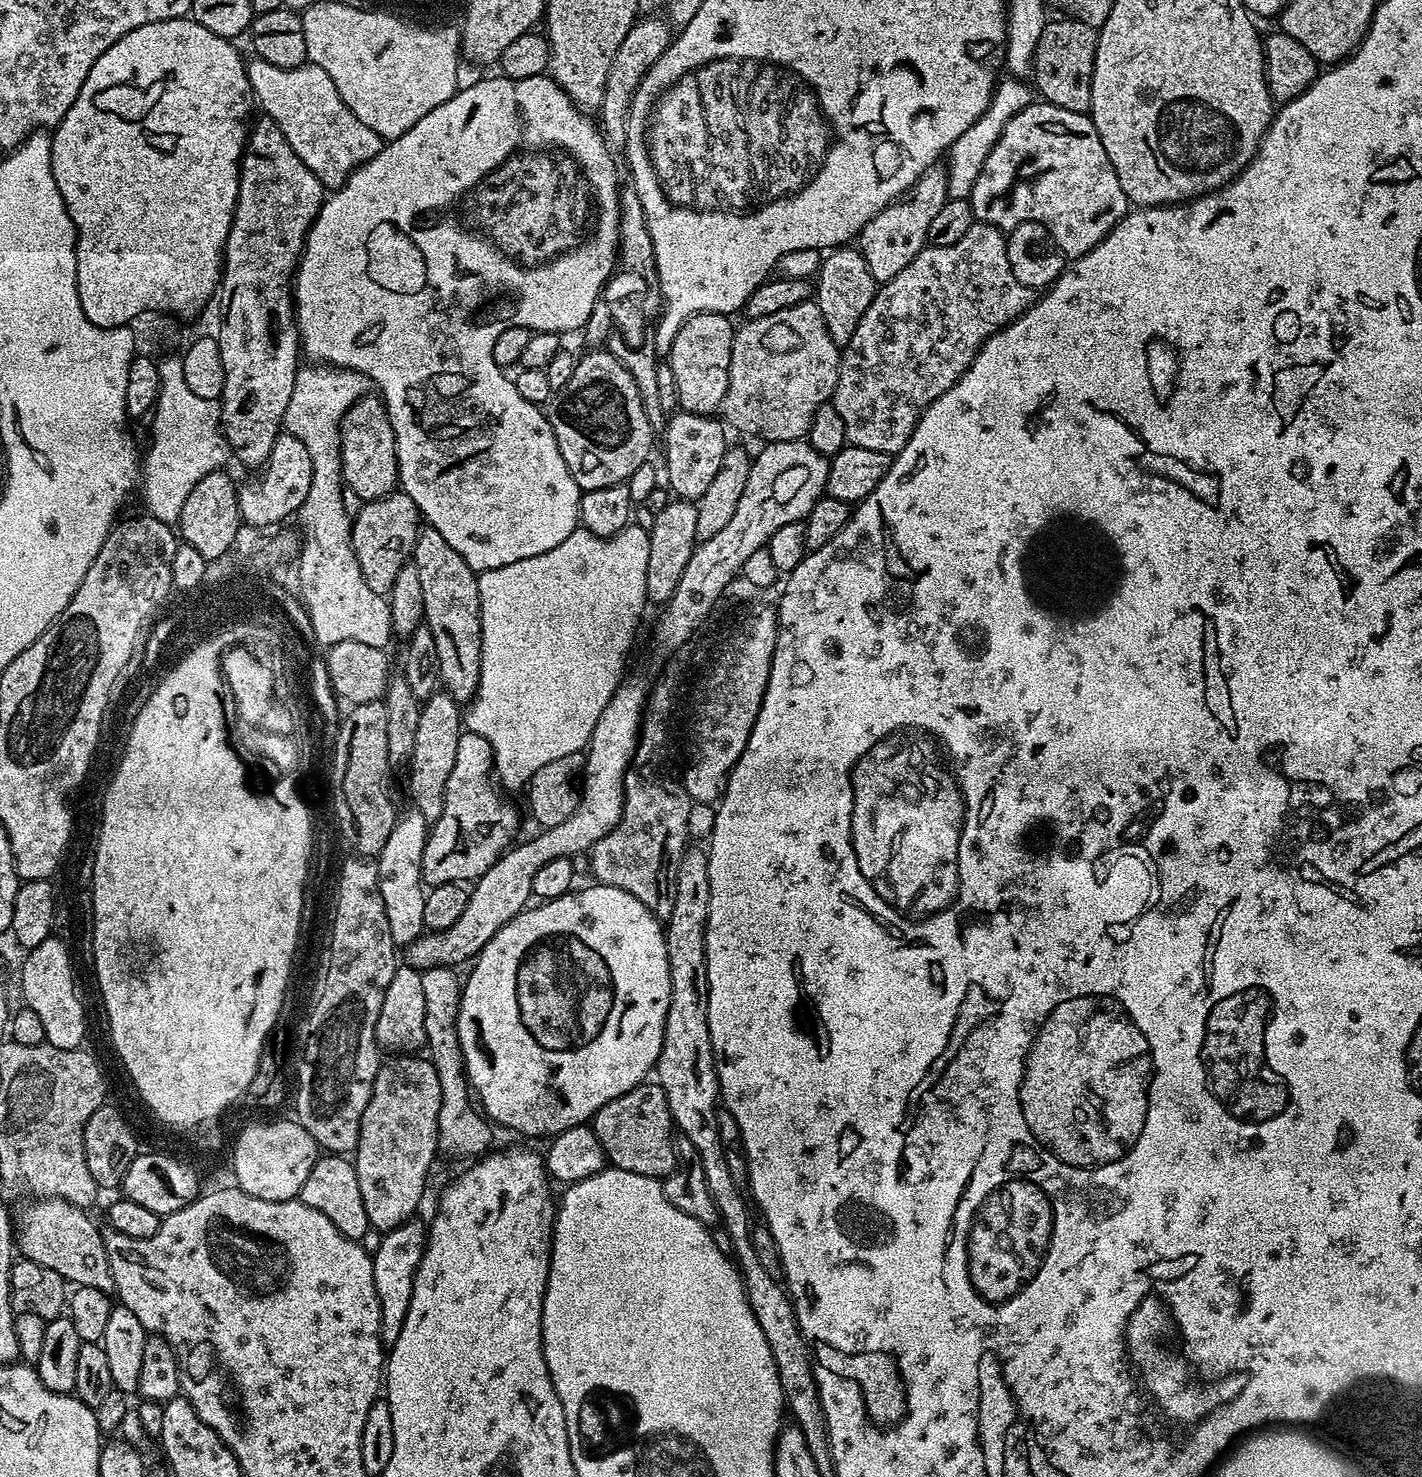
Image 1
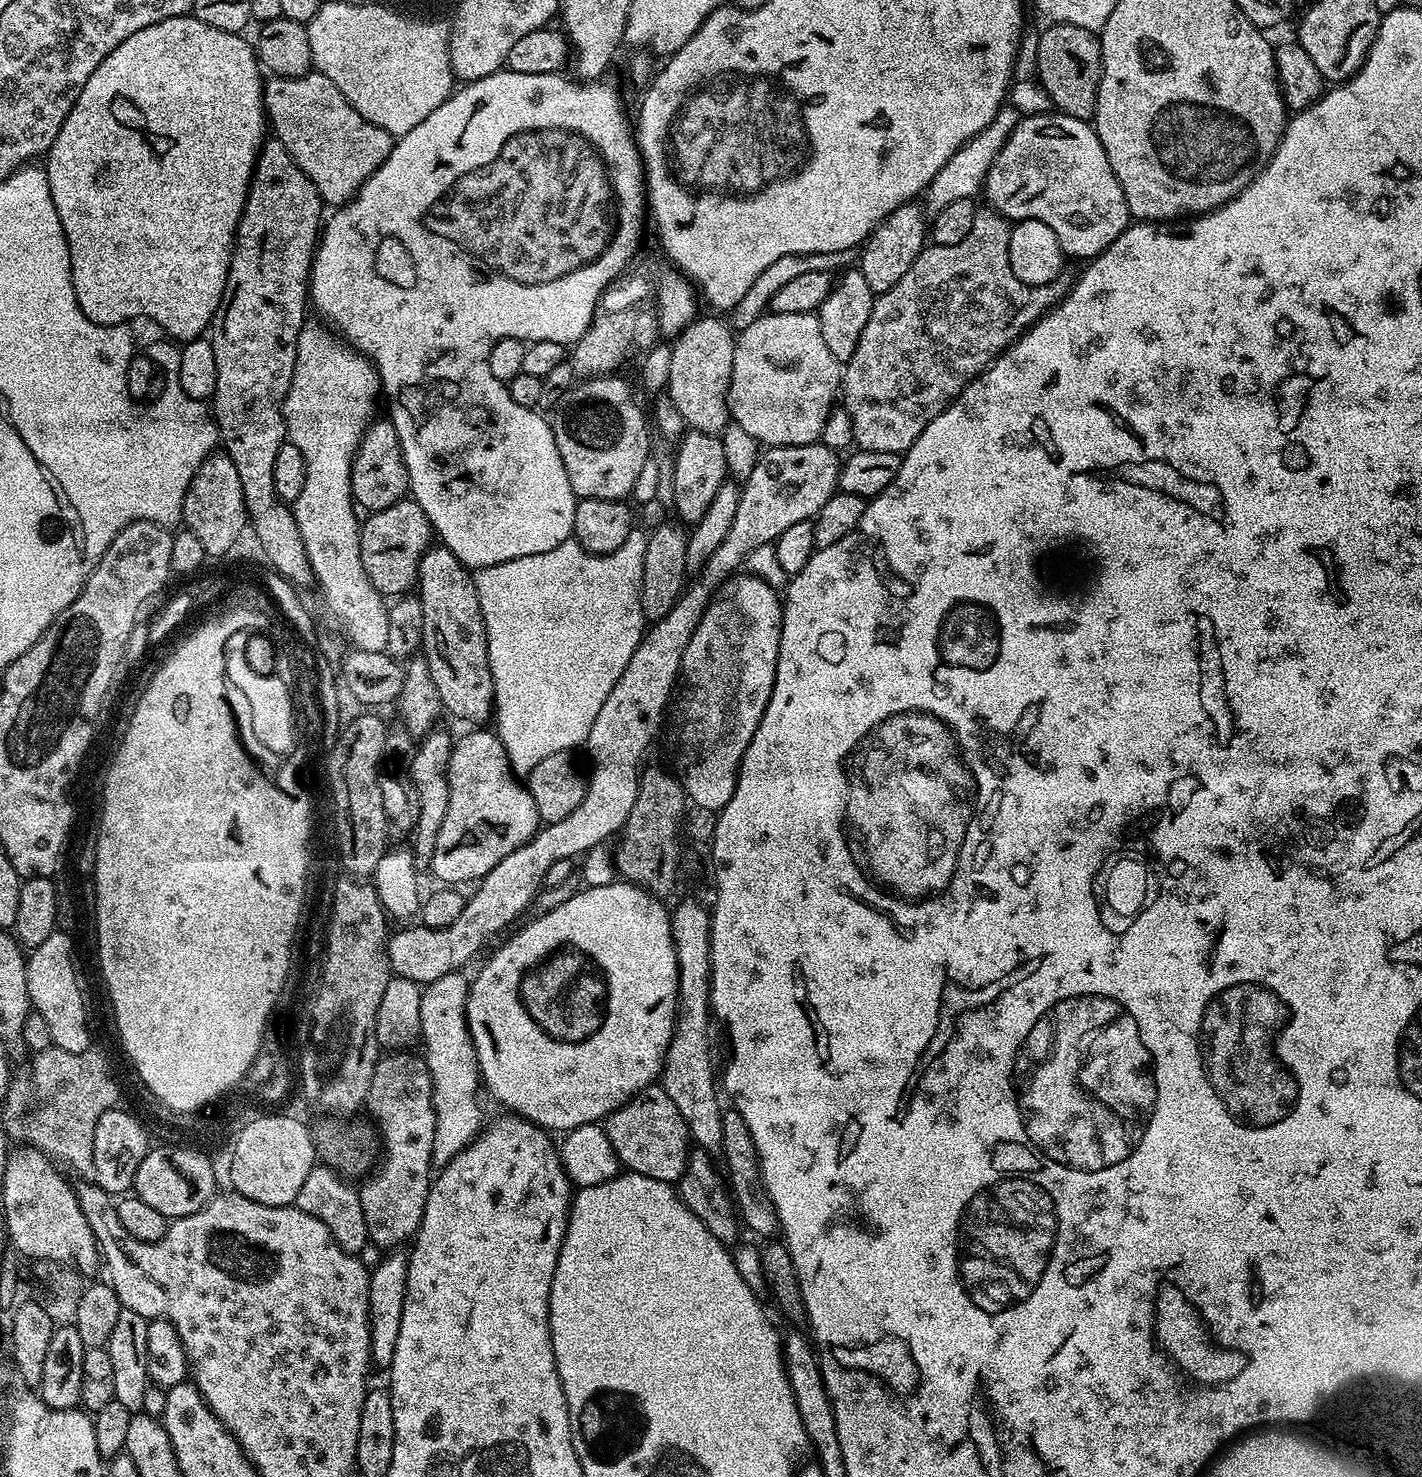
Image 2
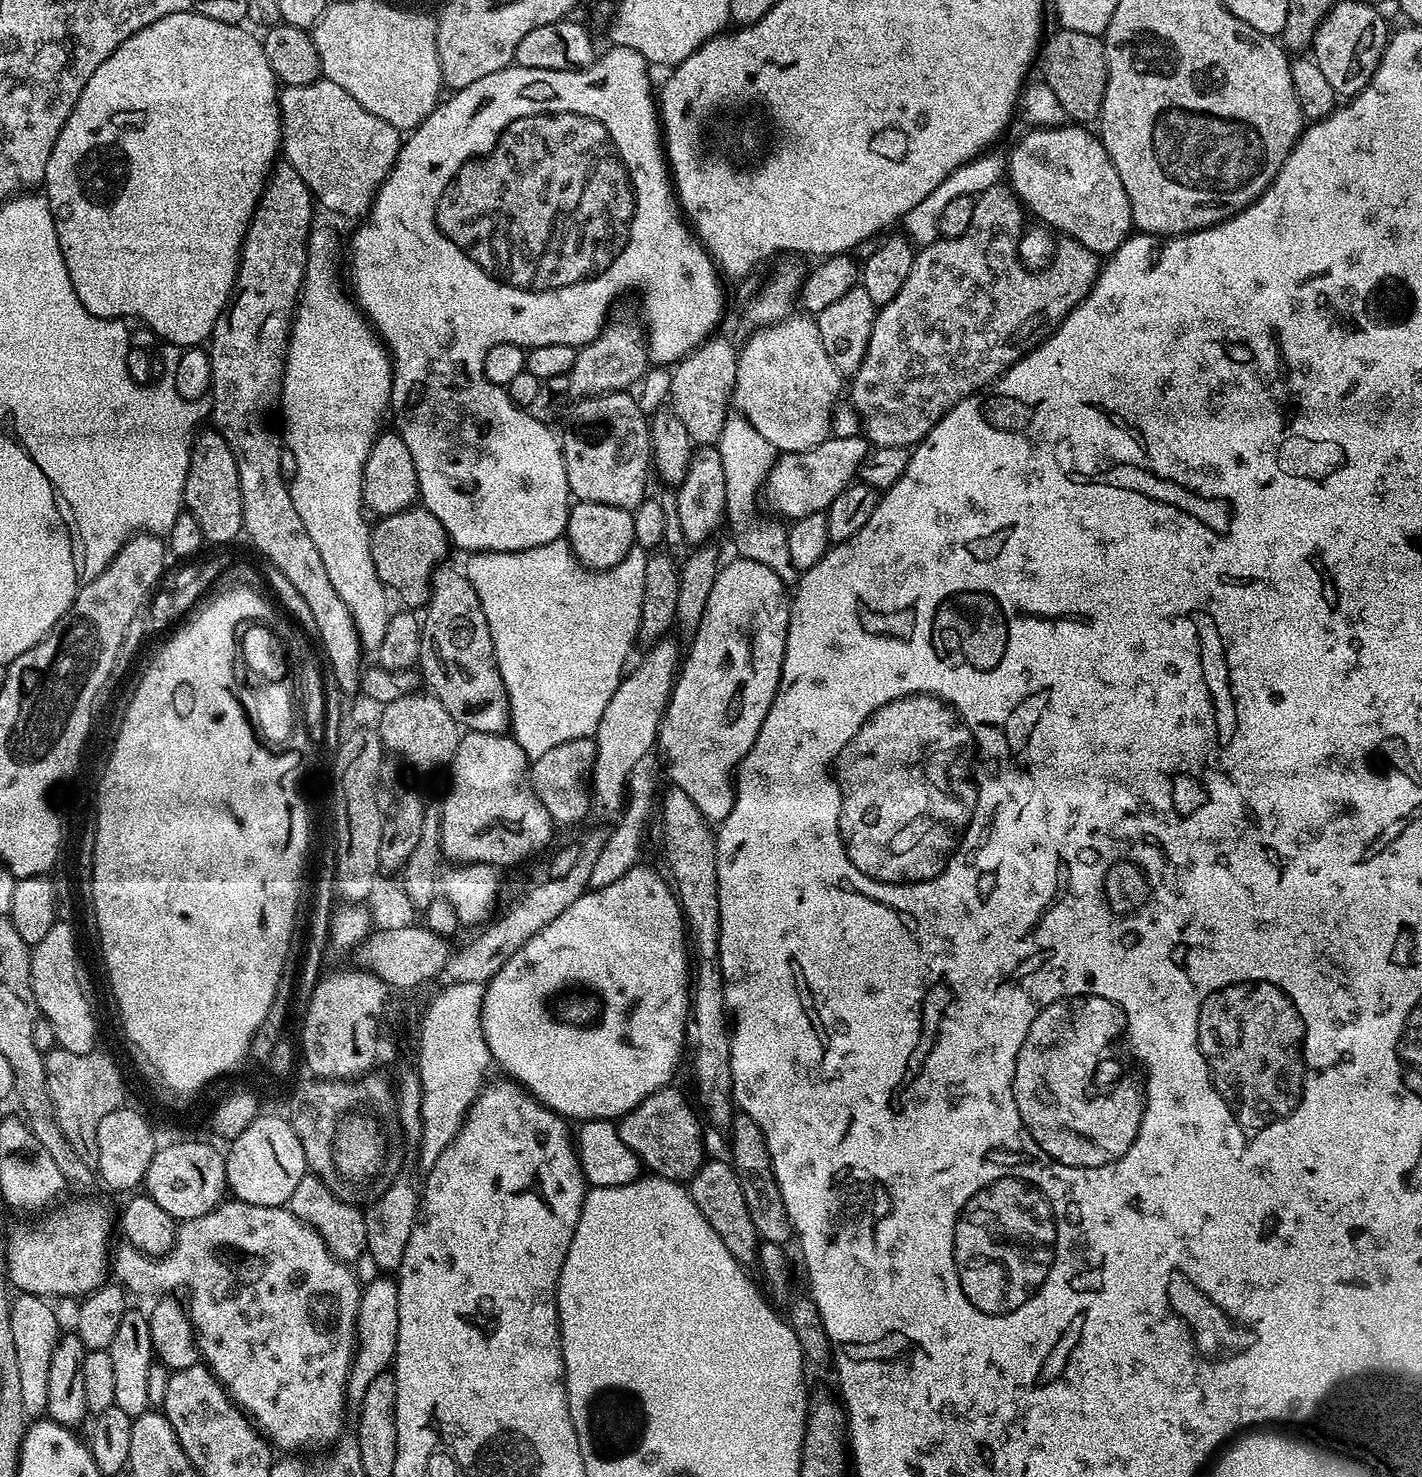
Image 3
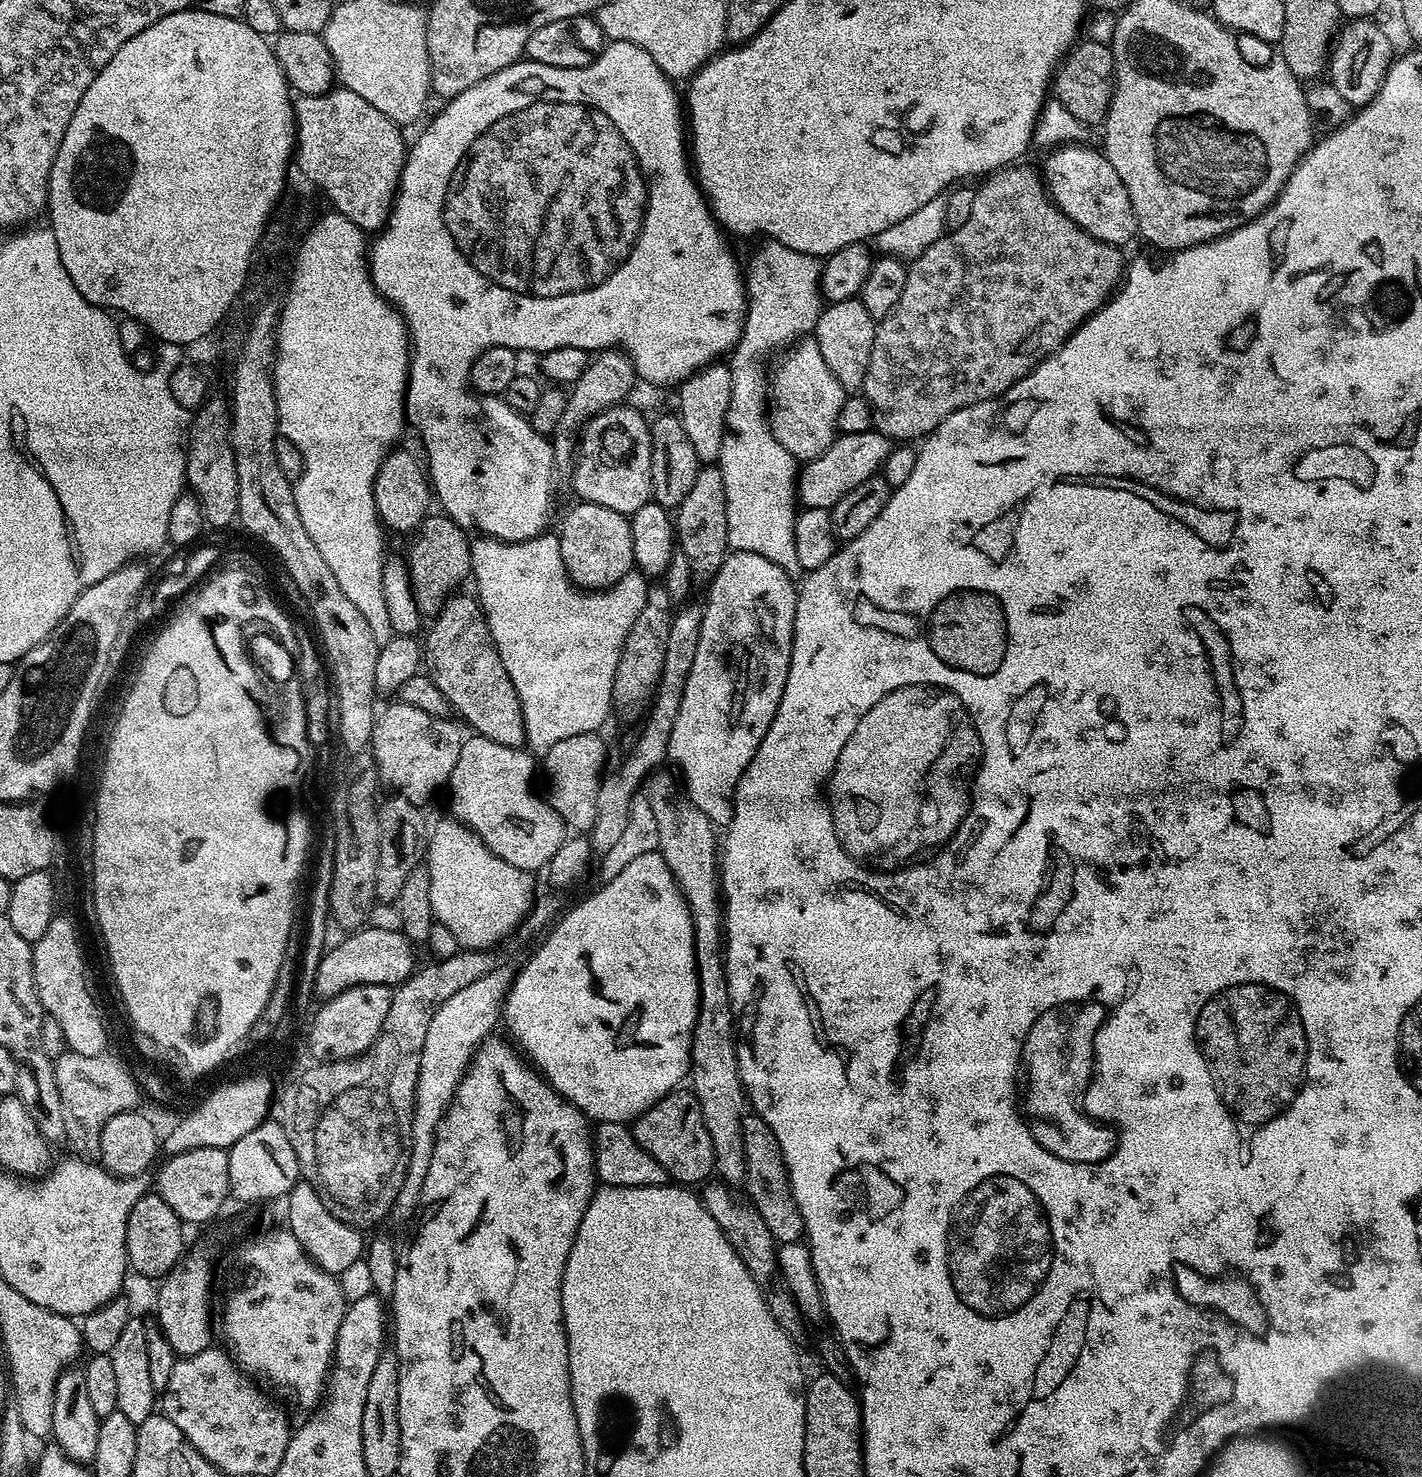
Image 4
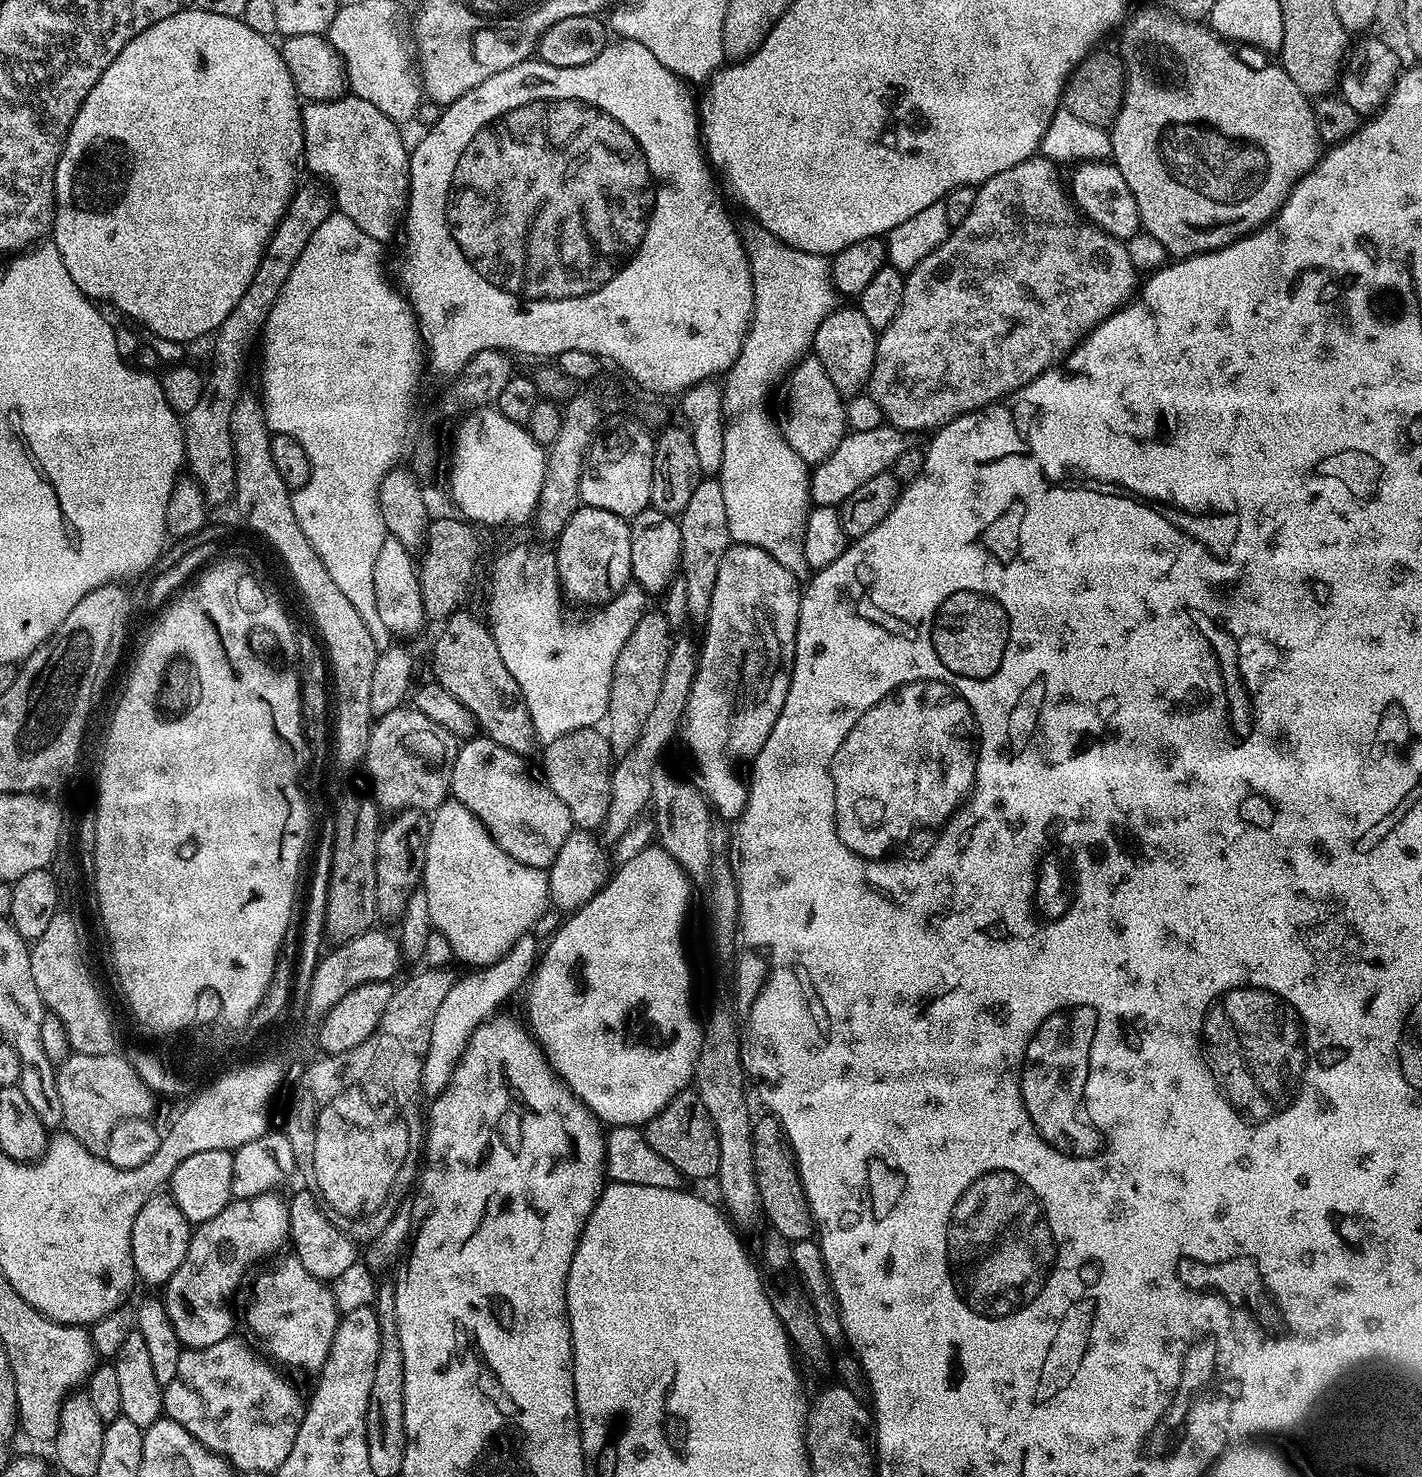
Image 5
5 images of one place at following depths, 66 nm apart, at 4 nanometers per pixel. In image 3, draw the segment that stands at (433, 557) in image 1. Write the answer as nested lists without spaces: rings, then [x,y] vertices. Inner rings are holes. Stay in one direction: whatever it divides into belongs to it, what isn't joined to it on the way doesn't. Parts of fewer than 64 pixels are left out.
[[[441,566],[432,573],[432,598],[422,612],[418,671],[427,691],[436,696],[438,702],[446,706],[450,718],[454,718],[467,731],[507,733],[510,728],[508,691],[496,665],[496,651],[492,645],[490,626],[486,622],[482,602],[463,571],[459,567],[448,567]]]

